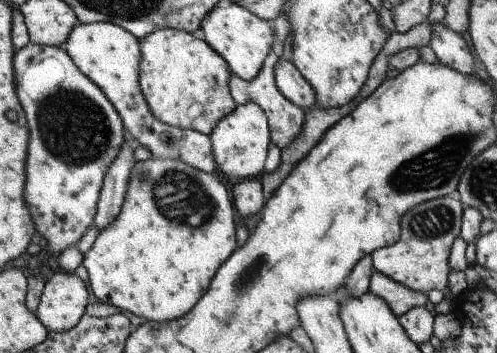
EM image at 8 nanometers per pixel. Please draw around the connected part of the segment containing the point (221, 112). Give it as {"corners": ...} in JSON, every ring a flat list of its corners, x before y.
{"corners":[[160,29,138,40,140,62,138,84,149,111,160,122,179,129,192,129,208,136,218,120,236,106,229,93,228,79,231,75,226,61,215,53,204,40,178,29]]}

